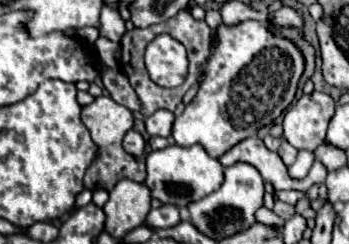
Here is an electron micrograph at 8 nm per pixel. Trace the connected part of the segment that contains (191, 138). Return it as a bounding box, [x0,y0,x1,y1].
[172,20,304,158]

